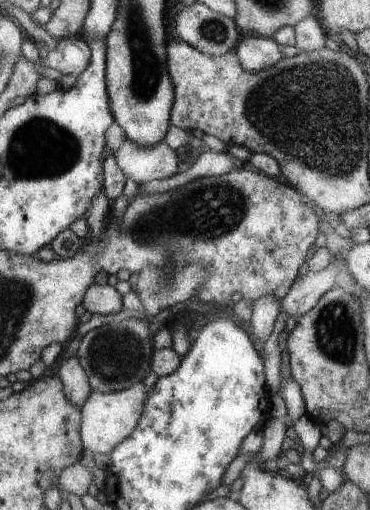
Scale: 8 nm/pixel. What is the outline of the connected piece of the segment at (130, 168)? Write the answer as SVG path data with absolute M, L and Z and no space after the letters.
M126 139L125 144L117 150L115 160L125 177L132 178L137 184L167 180L178 173L177 152L165 141L143 148Z

